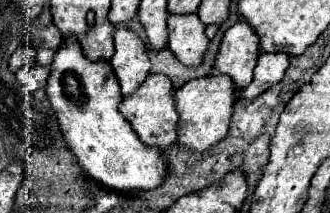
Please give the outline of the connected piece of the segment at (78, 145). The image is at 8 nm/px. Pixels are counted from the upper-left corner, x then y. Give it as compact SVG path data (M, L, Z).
M76 36L64 38L54 54L46 80L46 100L54 110L60 132L70 152L76 156L78 166L92 180L116 192L144 192L164 182L170 170L166 154L160 148L140 142L132 126L120 116L118 104L122 94L112 66L104 60L90 60Z

